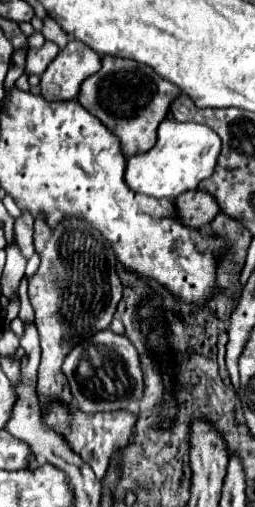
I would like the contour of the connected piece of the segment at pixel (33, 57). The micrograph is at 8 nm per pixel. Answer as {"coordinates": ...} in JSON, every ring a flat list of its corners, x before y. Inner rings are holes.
{"coordinates":[[48,40,38,50,30,48,28,50,28,58,26,58,26,74,38,74,40,76,48,68,48,64,54,60,58,50,60,48,54,42,48,42]]}

